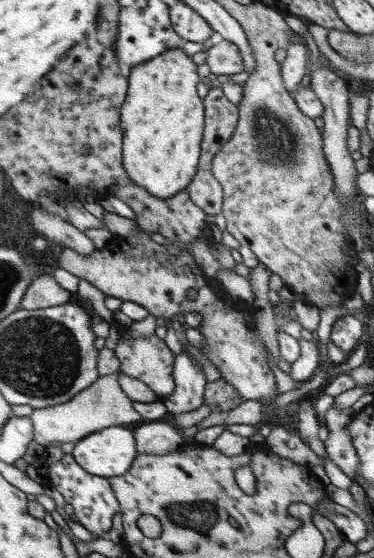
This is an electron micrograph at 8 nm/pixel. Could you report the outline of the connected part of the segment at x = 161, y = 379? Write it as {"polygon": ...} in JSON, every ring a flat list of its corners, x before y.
{"polygon":[[123,327,120,329,120,339,114,348,114,355,121,361,120,370,122,373,143,381,158,397,164,402,166,397,172,395,176,387,174,383,174,360,175,354,168,348,163,339,158,338,156,334,122,338,128,329]]}

